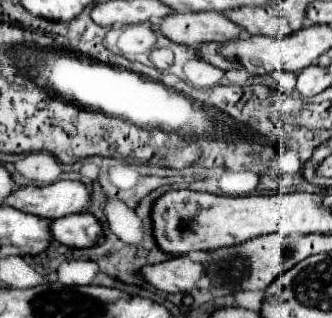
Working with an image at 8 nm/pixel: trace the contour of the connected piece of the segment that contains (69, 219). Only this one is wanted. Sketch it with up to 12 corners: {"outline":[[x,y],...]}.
{"outline":[[80,211],[52,219],[58,243],[82,249],[96,245],[102,225]]}

